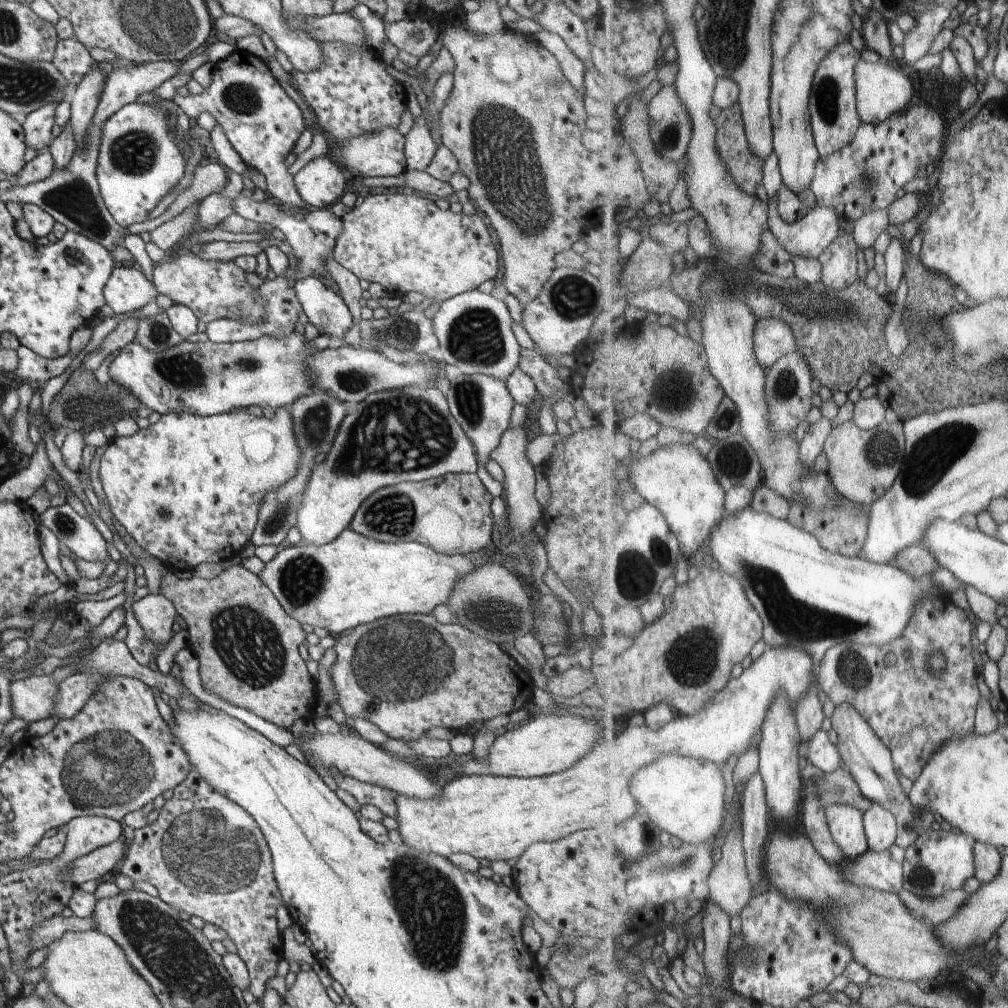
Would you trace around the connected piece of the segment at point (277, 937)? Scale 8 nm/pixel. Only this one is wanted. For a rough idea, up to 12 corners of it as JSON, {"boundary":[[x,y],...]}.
{"boundary":[[191,770],[117,872],[227,932],[262,999],[283,959],[268,843]]}

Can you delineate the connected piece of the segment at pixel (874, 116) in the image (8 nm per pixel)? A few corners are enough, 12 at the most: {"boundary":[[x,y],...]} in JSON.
{"boundary":[[886,60],[857,66],[859,111],[881,123],[911,105],[914,84]]}

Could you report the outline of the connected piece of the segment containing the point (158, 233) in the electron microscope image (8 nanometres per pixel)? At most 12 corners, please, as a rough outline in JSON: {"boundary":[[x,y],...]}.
{"boundary":[[199,203],[150,232],[151,242],[170,255],[192,232]]}

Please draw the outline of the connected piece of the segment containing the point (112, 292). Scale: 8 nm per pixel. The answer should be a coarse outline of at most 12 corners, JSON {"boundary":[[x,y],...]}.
{"boundary":[[133,263],[116,265],[103,288],[121,313],[141,309],[158,292]]}

